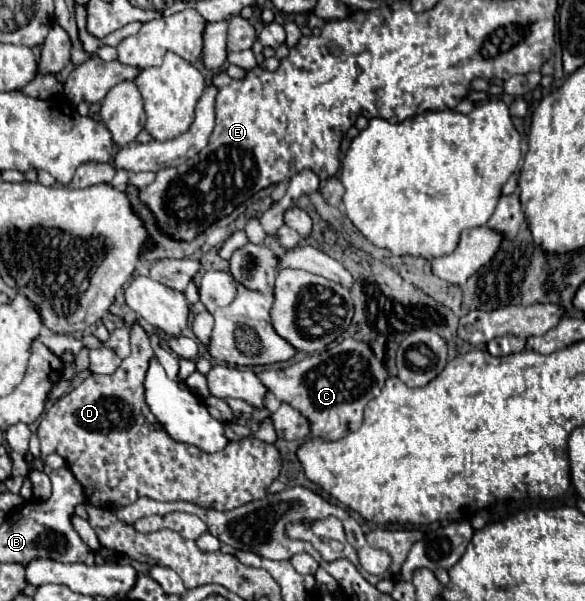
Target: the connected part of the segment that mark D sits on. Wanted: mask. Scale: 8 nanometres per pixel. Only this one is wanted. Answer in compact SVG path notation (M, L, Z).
M135 323L131 329L131 355L123 359L119 369L111 375L91 373L79 387L61 397L43 415L37 429L37 437L41 441L41 457L45 459L53 451L61 455L75 479L81 483L87 503L103 509L125 507L139 497L151 497L155 501L189 501L207 509L231 511L249 501L263 499L267 495L265 489L279 477L279 451L273 445L255 439L255 435L249 435L241 441L231 441L223 451L217 453L205 453L187 443L175 443L175 439L171 439L167 431L159 427L159 421L155 419L155 415L151 415L143 397L143 381L151 357L153 347L149 343L149 337L145 329Z

